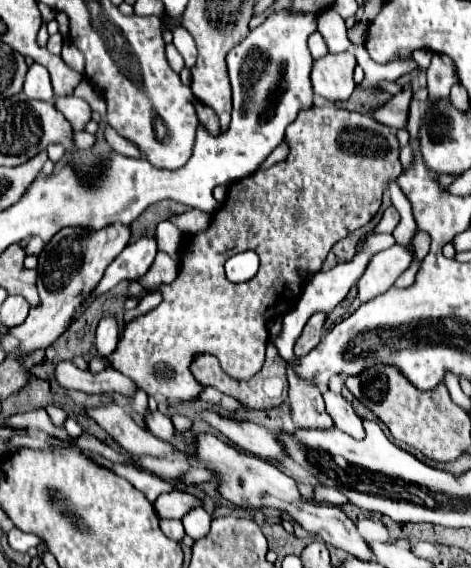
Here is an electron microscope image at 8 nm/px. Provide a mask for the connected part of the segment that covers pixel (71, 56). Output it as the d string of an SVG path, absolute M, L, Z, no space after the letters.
M64 41L60 57L64 59L64 63L66 63L70 69L74 69L74 71L78 71L78 73L84 71L84 55L82 55L70 41Z

